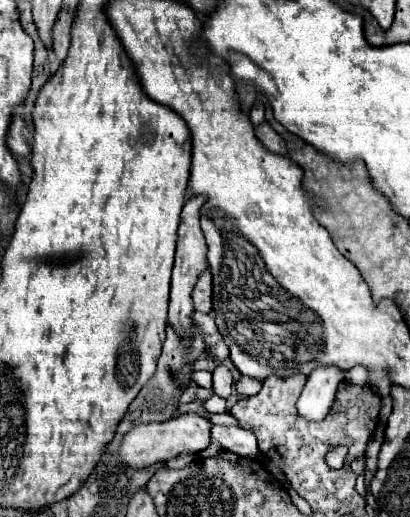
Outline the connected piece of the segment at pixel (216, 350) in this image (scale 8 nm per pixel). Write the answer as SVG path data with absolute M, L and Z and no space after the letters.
M222 341L210 343L210 345L208 345L208 353L210 353L210 357L216 359L216 361L224 361L224 359L228 359L228 347L226 347Z

